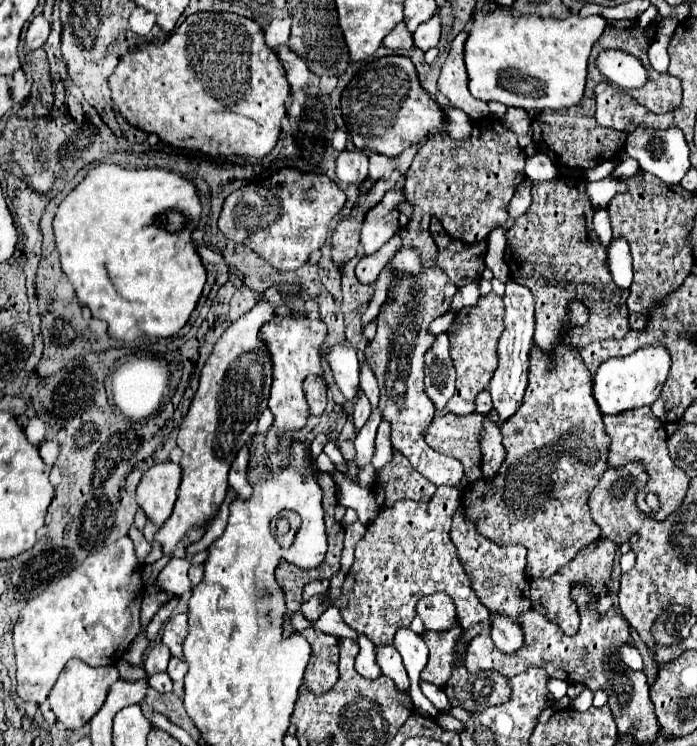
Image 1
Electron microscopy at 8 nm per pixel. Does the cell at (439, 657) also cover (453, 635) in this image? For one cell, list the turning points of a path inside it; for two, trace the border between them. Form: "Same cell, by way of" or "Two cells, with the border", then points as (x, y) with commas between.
Same cell, by way of (447, 646)

